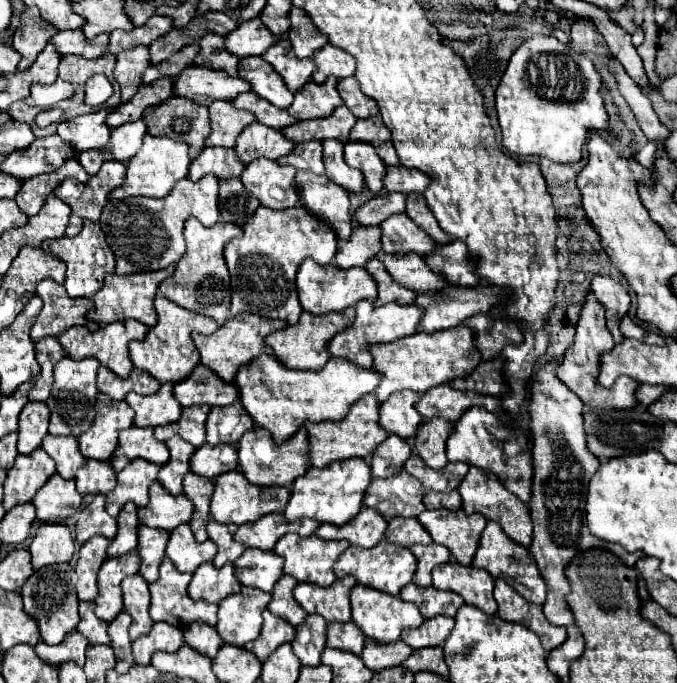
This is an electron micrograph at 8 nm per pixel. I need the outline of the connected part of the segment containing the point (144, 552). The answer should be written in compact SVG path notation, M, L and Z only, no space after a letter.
M150 526L138 528L138 552L142 558L140 574L150 584L158 580L158 566L164 558L168 538L170 538L170 534L166 530L158 530L158 528L150 528Z

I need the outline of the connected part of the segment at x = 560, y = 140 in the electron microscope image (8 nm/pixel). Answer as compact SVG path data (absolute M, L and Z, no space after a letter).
M534 36L530 40L526 40L510 58L508 68L496 88L496 110L498 110L498 120L500 120L500 128L502 128L502 146L512 152L512 154L520 154L520 156L544 156L550 158L552 162L558 164L572 164L572 162L580 162L582 158L582 146L586 140L588 132L608 132L610 136L614 136L614 132L608 126L608 114L604 108L604 98L602 98L602 79L595 70L593 63L585 56L571 53L571 58L577 63L581 76L584 76L584 98L580 102L574 104L556 104L550 100L544 100L536 94L534 86L530 84L530 76L528 76L528 62L538 56L538 54L560 54L564 48L562 44L554 38L554 36Z

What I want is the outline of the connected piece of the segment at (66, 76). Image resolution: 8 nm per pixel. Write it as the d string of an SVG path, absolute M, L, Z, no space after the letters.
M106 54L106 56L96 58L96 60L86 60L82 56L64 56L60 60L60 74L58 76L62 80L68 80L68 82L74 82L76 86L80 86L82 82L86 82L90 76L94 76L98 72L106 74L110 84L114 86L114 94L104 106L108 106L108 104L116 106L116 104L120 104L120 86L118 86L118 82L112 76L114 64L116 64L114 54Z

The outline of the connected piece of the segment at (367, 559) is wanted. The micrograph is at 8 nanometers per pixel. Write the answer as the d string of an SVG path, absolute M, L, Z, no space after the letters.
M382 540L380 544L376 544L374 548L368 548L368 550L366 548L358 548L358 546L350 546L348 550L344 550L338 556L338 562L334 564L334 574L338 578L344 578L344 576L352 574L352 576L358 578L360 584L376 588L380 592L386 592L390 596L398 596L400 594L400 590L412 580L414 570L416 570L416 558L410 552L410 548L394 546L394 544L386 542L386 540Z

